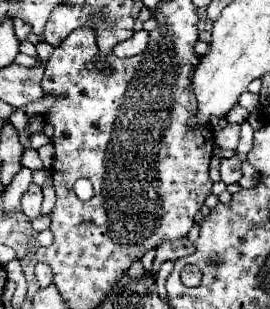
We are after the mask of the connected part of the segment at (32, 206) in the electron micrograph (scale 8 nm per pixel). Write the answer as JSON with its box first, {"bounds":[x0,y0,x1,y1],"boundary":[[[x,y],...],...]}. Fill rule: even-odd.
{"bounds":[21,184,43,218],"boundary":[[[29,184],[27,192],[21,198],[21,210],[25,212],[25,216],[29,218],[37,218],[41,212],[41,202],[43,202],[43,192],[41,186],[37,184]]]}

